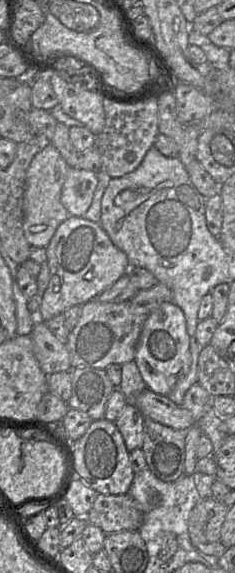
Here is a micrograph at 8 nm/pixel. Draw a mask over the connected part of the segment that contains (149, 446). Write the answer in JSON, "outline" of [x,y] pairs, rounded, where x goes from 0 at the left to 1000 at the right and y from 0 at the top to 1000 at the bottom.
{"outline":[[[613,729],[604,785],[634,820],[694,841],[736,841],[783,825],[791,752]]]}

